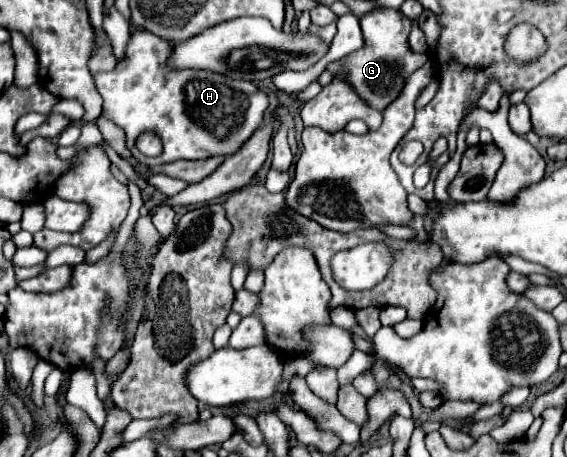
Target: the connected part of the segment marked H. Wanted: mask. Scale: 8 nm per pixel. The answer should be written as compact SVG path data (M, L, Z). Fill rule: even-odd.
M145 29L133 31L129 37L129 43L127 43L127 49L125 49L125 59L117 61L115 69L93 75L95 87L103 97L101 117L117 123L125 131L127 149L139 163L143 163L147 167L165 165L165 163L171 163L177 159L207 159L213 155L233 155L253 135L253 131L259 129L261 115L267 109L267 95L263 91L259 91L251 81L229 79L227 75L213 73L213 71L171 69L167 61L171 57L173 47L175 47L173 41L161 39L159 35L153 35ZM143 131L153 131L161 137L163 153L159 157L145 157L143 153L137 151L135 139Z

